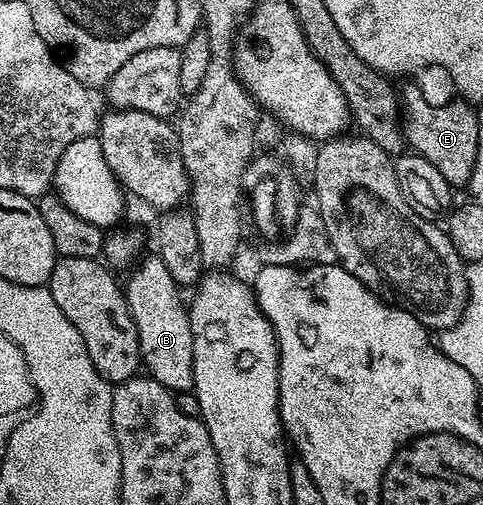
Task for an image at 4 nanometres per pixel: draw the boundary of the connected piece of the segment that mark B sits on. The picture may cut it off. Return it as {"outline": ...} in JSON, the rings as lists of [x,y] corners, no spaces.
{"outline":[[[157,254],[148,256],[139,259],[133,265],[132,271],[129,273],[129,275],[131,274],[130,281],[125,281],[124,284],[126,301],[130,307],[132,318],[136,322],[136,334],[138,335],[142,364],[152,379],[169,388],[171,392],[175,394],[189,392],[194,387],[194,355],[192,354],[190,314],[184,300],[182,304],[181,294],[178,293],[181,292],[180,286],[174,281],[172,274],[168,274],[168,266],[164,266],[164,262]]]}

